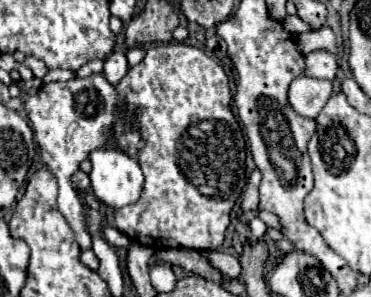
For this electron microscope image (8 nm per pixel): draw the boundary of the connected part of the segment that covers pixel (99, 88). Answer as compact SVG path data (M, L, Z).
M90 75L90 77L84 77L84 79L70 79L70 81L56 81L56 83L42 85L26 101L28 121L32 125L34 137L38 135L40 157L48 165L48 169L56 175L58 185L60 185L58 209L62 211L68 225L72 227L80 247L90 247L92 245L92 235L88 231L86 219L84 219L84 209L82 209L78 191L70 183L72 173L76 173L78 165L84 159L88 159L90 151L100 149L104 145L118 145L130 157L136 157L136 153L144 145L142 139L140 139L140 133L134 131L134 129L126 131L118 141L106 137L106 125L110 125L114 121L112 111L116 107L118 107L116 91L102 75Z

